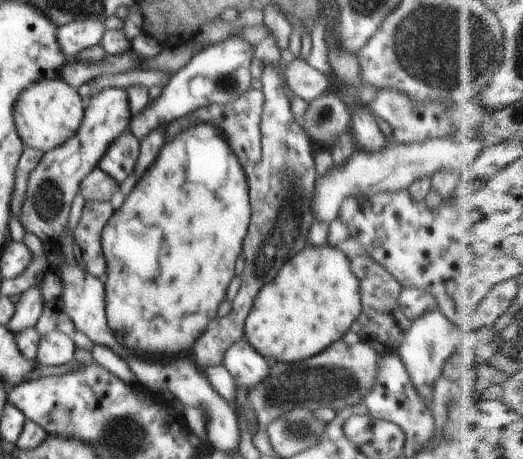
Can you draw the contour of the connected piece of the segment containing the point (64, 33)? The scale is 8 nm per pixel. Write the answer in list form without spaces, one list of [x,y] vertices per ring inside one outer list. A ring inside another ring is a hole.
[[[74,21],[59,26],[55,37],[57,37],[57,43],[59,43],[63,55],[70,60],[76,58],[82,51],[98,45],[105,30],[104,24],[101,22]]]

